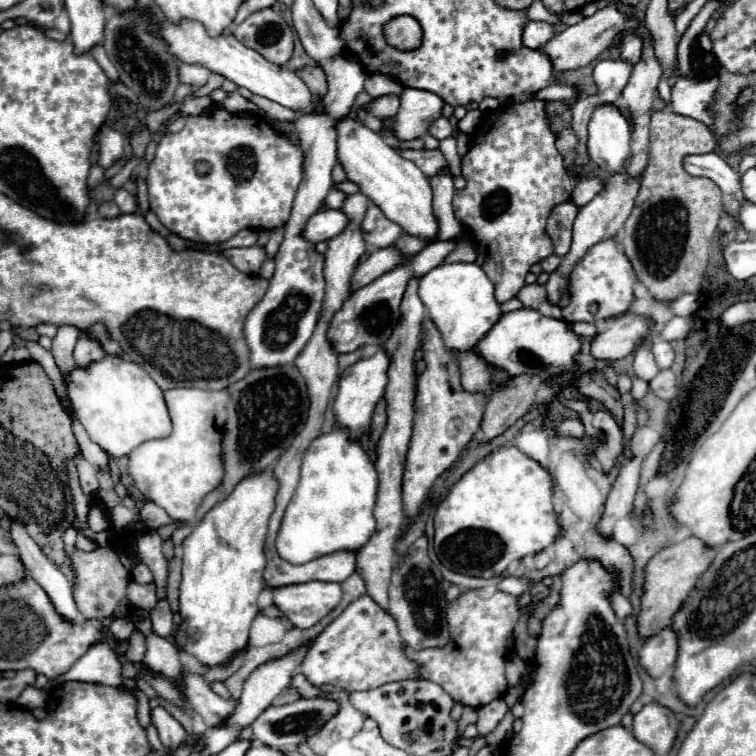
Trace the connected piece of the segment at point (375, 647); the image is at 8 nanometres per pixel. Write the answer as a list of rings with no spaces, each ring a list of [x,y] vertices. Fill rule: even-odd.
[[[367,594],[349,604],[343,614],[317,636],[301,664],[301,672],[315,686],[321,686],[321,682],[333,682],[337,690],[343,688],[349,692],[421,678],[419,664],[405,656],[395,618],[385,608],[379,608],[379,604],[375,604],[375,600],[371,600]]]

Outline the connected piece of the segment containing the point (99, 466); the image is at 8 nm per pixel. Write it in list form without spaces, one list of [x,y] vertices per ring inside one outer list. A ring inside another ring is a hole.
[[[73,420],[73,432],[75,432],[75,438],[79,442],[79,448],[81,448],[81,454],[85,456],[85,460],[95,468],[95,470],[105,470],[109,468],[109,454],[99,446],[99,444],[93,444],[87,436],[87,432],[83,430],[83,426],[79,422]]]

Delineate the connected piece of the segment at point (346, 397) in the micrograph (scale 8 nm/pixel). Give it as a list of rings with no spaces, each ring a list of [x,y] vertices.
[[[381,348],[369,358],[361,358],[359,362],[351,364],[343,370],[339,380],[339,394],[335,398],[333,410],[337,416],[337,424],[349,428],[353,438],[361,438],[361,434],[369,432],[371,428],[371,414],[375,410],[375,404],[383,398],[385,386],[387,386],[387,368],[389,368],[389,356]]]

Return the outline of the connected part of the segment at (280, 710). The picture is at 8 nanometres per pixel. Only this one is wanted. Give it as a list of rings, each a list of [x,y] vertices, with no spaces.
[[[323,696],[299,698],[299,700],[283,704],[283,706],[269,706],[255,720],[255,724],[251,724],[251,732],[253,732],[253,738],[257,738],[259,742],[263,742],[267,746],[279,746],[281,750],[293,750],[301,742],[305,742],[309,736],[319,732],[337,712],[339,712],[337,700],[323,698]]]

